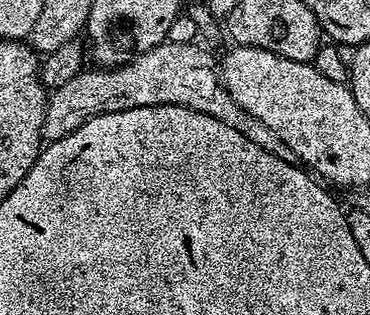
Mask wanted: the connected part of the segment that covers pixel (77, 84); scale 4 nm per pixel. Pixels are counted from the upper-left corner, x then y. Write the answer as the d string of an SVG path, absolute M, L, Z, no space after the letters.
M165 41L154 48L137 53L136 57L122 66L111 68L84 68L72 80L62 87L53 89L48 95L44 136L48 142L62 140L70 132L74 132L87 118L102 116L110 112L126 112L130 108L146 108L147 106L185 106L194 112L202 112L206 116L214 116L214 120L222 120L222 124L234 128L234 132L242 132L246 140L254 140L258 148L266 148L274 156L287 162L296 162L294 152L286 148L262 120L254 120L250 112L246 112L230 96L220 76L217 59L212 59L213 51L197 44L172 43Z

